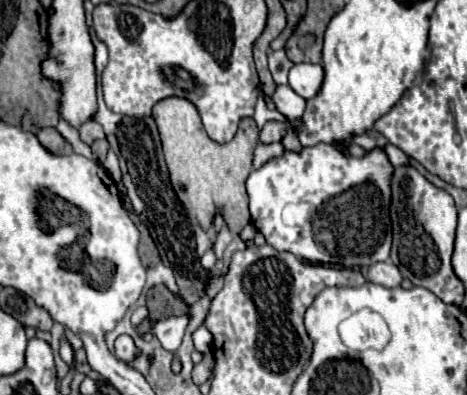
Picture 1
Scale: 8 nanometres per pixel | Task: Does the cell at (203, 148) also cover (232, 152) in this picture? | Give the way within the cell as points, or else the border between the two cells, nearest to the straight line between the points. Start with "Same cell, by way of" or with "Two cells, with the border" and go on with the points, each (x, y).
Same cell, by way of (218, 153)

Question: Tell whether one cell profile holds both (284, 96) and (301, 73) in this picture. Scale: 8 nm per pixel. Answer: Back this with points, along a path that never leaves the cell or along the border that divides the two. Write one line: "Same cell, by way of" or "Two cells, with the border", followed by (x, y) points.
Two cells, with the border (287, 85), (290, 85), (290, 88), (296, 94), (299, 94), (307, 101)

